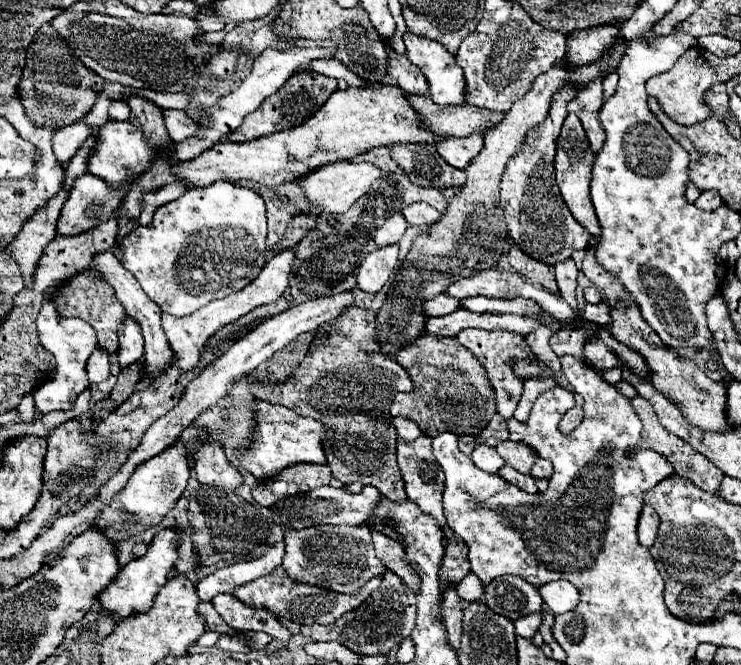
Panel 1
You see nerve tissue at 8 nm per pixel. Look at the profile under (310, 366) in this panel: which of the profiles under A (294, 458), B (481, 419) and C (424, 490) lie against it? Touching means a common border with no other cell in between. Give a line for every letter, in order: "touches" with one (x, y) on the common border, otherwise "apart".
A: touches (304, 416)
B: touches (404, 368)
C: touches (399, 469)

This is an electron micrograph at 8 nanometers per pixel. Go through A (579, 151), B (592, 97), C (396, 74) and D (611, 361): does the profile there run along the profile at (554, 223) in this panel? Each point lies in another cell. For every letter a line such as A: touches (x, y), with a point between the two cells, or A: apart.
A: touches (558, 185)
B: touches (570, 100)
C: apart
D: apart

